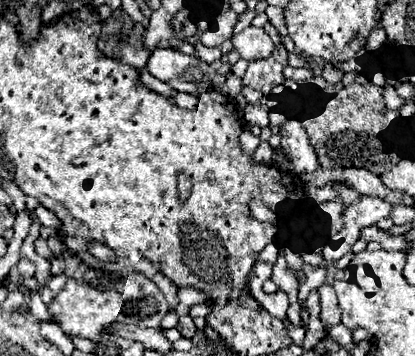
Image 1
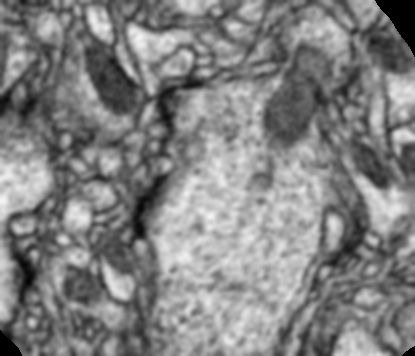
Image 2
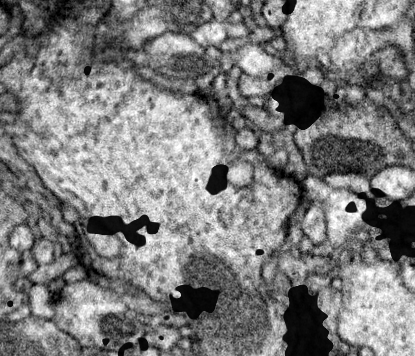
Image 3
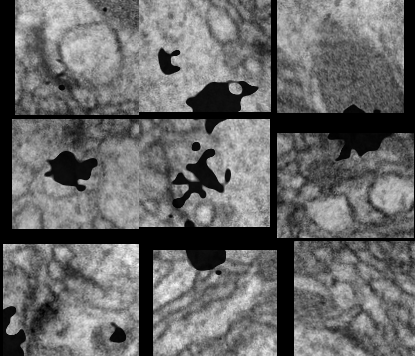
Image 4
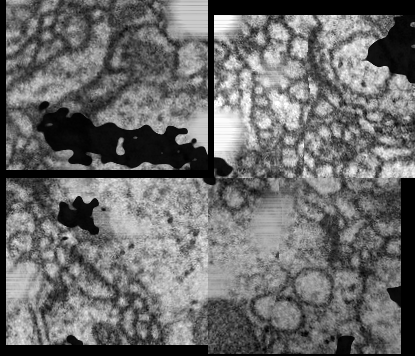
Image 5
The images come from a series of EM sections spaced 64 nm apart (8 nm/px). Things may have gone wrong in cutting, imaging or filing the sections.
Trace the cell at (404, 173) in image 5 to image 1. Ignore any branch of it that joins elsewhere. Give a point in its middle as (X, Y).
(414, 178)

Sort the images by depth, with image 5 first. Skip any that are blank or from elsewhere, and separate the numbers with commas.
5, 4, 3, 2, 1

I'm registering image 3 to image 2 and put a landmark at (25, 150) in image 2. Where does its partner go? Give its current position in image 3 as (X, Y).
(344, 49)

